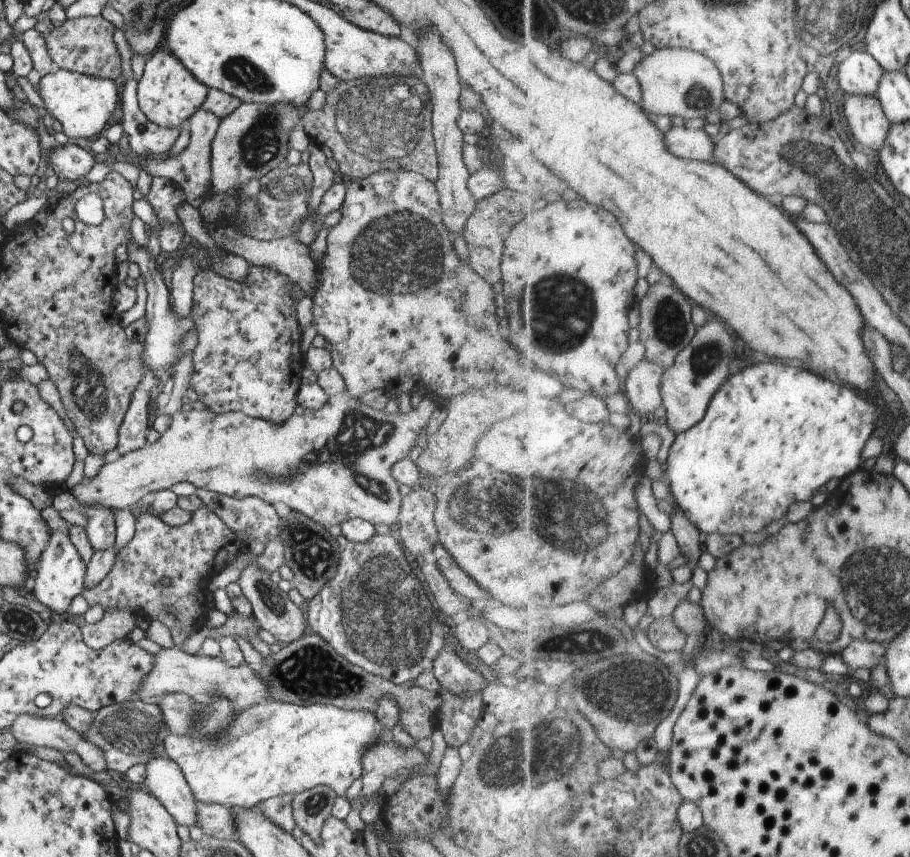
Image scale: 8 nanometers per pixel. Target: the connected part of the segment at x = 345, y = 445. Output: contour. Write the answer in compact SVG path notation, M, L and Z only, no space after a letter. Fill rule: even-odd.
M182 354L171 366L169 373L172 375L173 387L171 389L169 400L165 405L163 414L171 415L171 423L169 427L159 435L159 438L153 443L145 443L141 448L137 450L128 452L127 454L121 455L117 460L105 463L98 471L97 474L90 479L85 479L74 485L72 488L68 489L68 493L82 506L82 507L92 507L92 506L102 506L108 511L118 511L121 509L130 509L135 504L139 505L146 499L150 497L151 494L163 489L169 489L173 486L175 482L190 482L197 489L205 489L206 491L213 491L217 494L222 494L231 498L245 498L245 497L257 497L267 504L275 504L275 502L283 502L287 504L292 511L297 511L311 520L315 520L317 524L321 526L335 526L339 528L339 524L343 524L346 520L351 520L354 518L360 518L366 520L373 524L385 524L390 529L395 529L398 524L398 512L400 509L400 497L399 491L397 489L398 482L391 476L391 467L395 461L407 457L409 450L416 446L415 438L419 434L420 430L425 429L425 424L429 420L429 416L433 414L433 409L435 407L435 402L432 398L425 396L421 401L409 411L405 413L386 413L385 411L378 411L370 406L364 405L361 401L356 398L351 397L345 388L334 394L333 396L328 396L327 400L323 403L321 408L317 410L304 409L301 415L292 414L285 421L274 425L273 423L267 422L263 419L258 419L255 417L247 416L246 414L240 413L239 411L231 411L221 414L215 414L209 409L196 410L191 409L187 411L181 410L181 398L185 395L187 388L189 386L189 378L186 376L193 370L192 355Z

